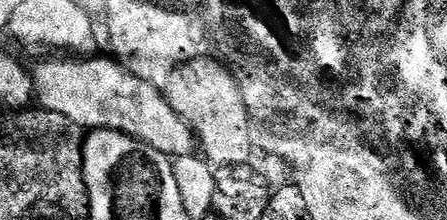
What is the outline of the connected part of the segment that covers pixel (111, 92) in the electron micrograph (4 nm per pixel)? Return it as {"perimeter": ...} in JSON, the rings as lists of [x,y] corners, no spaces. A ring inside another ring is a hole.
{"perimeter":[[[95,54],[92,60],[43,60],[33,68],[37,100],[44,108],[65,114],[84,130],[104,128],[132,136],[169,157],[190,156],[196,151],[195,133],[173,110],[158,87],[135,77],[115,58]]]}

